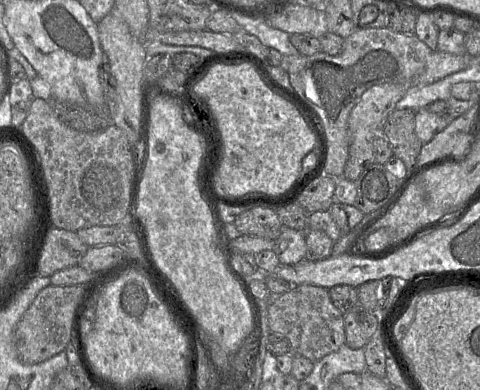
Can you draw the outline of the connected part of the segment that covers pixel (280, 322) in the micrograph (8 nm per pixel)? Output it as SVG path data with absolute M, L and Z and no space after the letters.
M298 285L293 290L272 297L267 303L267 316L269 331L285 337L292 354L300 354L312 362L319 361L345 343L344 314L333 304L328 289L321 286Z

